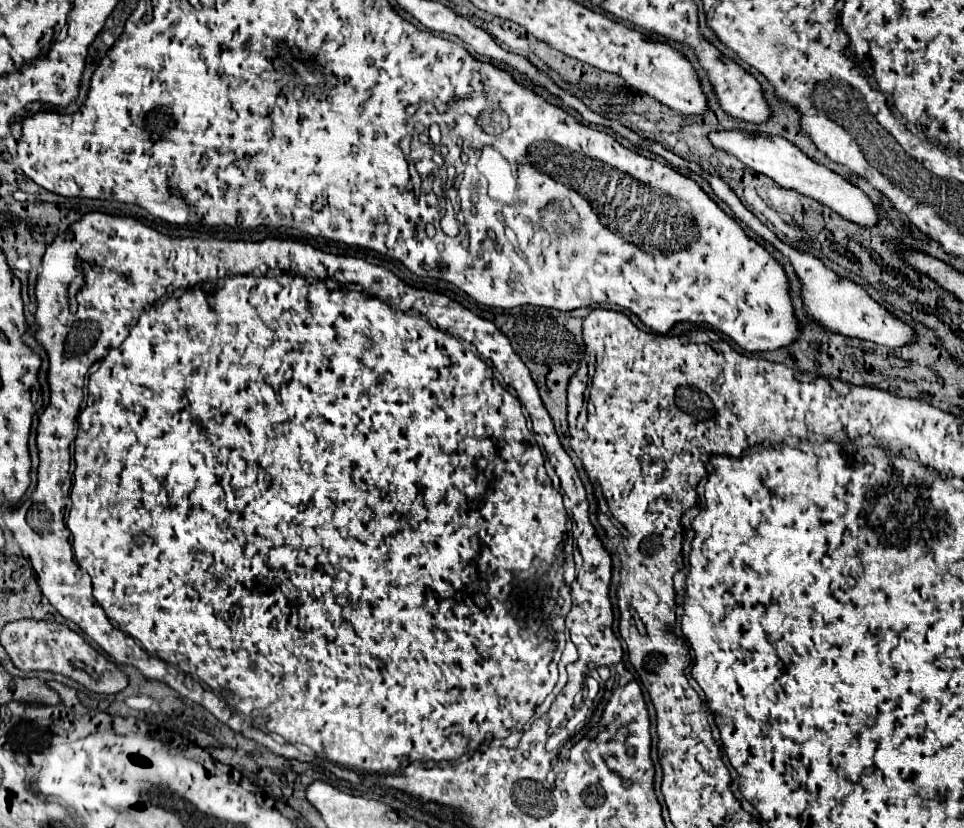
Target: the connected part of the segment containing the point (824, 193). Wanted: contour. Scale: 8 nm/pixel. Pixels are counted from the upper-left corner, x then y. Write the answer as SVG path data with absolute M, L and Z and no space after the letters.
M712 130L708 134L708 138L714 144L714 148L736 156L742 164L746 164L754 172L766 174L772 180L776 180L780 186L798 190L800 194L806 194L806 196L818 200L820 204L830 206L834 212L842 214L846 220L852 220L852 222L866 226L866 228L874 226L878 220L874 204L860 188L856 188L852 182L844 180L842 176L838 176L830 168L810 160L800 148L796 148L792 142L788 142L782 136L758 136L758 134L748 134L742 130L726 130L726 132Z

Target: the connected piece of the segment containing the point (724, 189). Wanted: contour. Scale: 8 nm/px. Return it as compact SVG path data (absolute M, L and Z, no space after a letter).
M650 142L648 148L650 148L654 154L662 156L666 162L670 162L670 164L676 166L676 168L688 166L690 170L696 170L696 174L700 174L704 180L708 180L708 184L712 186L712 190L716 192L716 196L726 202L726 206L734 212L736 218L740 218L740 220L742 220L746 226L750 226L760 238L764 238L766 242L770 242L776 250L782 252L784 258L790 260L790 264L794 266L794 272L796 272L796 276L800 278L800 284L802 284L800 296L802 296L804 312L806 312L808 318L816 320L824 330L828 330L828 332L838 332L838 334L842 334L842 336L854 336L854 338L872 340L872 342L878 342L878 344L888 346L888 348L904 346L904 344L908 344L908 342L914 338L912 330L910 330L906 324L902 324L898 318L894 318L892 314L888 314L886 308L882 308L878 302L874 302L874 300L866 294L864 288L860 288L860 286L854 284L852 280L842 278L842 276L838 276L836 272L828 270L828 268L826 268L818 258L814 258L812 254L798 252L798 250L794 250L792 246L788 246L788 244L784 244L782 240L778 240L776 234L774 234L772 230L768 230L768 228L740 202L740 198L734 194L734 190L732 190L720 176L708 174L708 172L704 172L700 166L682 160L680 156L672 154L670 150L666 150L666 148L664 148L662 144L658 144L658 142Z

